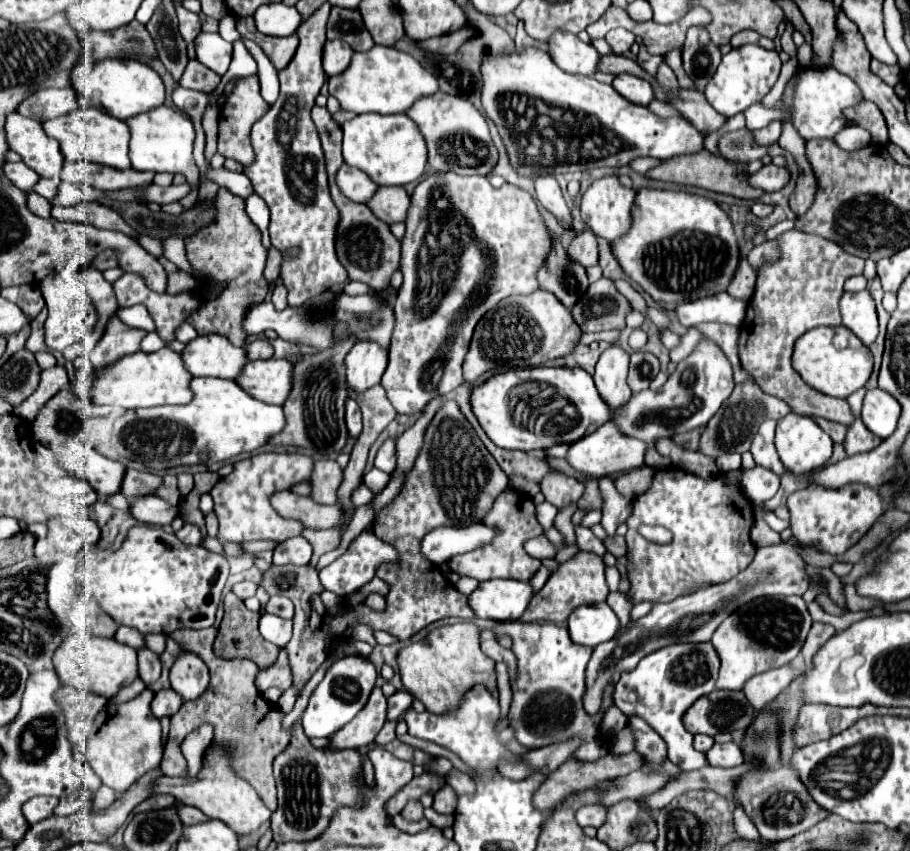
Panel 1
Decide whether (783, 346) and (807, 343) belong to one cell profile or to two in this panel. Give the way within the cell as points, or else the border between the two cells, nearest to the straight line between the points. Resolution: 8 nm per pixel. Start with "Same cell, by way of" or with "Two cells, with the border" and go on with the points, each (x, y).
Two cells, with the border (842, 324), (839, 326), (816, 326), (816, 328), (804, 332), (794, 344), (792, 364), (808, 386), (828, 396), (846, 399)

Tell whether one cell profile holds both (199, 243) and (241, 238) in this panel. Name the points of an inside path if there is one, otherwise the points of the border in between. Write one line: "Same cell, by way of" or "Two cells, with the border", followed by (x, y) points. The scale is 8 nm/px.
Same cell, by way of (219, 251)

